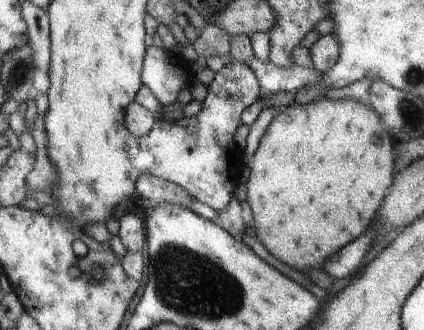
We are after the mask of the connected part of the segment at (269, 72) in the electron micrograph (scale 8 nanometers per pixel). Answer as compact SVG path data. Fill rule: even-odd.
M255 55L247 60L246 65L254 70L260 87L268 93L296 91L305 85L317 85L324 78L324 74L315 68L278 67L271 61L259 60Z

